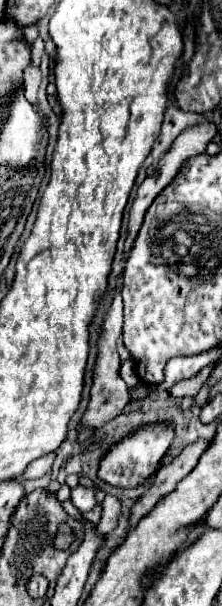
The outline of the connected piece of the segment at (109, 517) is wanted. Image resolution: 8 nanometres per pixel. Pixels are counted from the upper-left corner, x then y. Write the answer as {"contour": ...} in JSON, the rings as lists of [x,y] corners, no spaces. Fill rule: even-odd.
{"contour":[[[106,496],[104,502],[102,502],[102,518],[98,522],[98,528],[102,530],[102,534],[108,534],[110,530],[116,528],[118,524],[118,518],[120,518],[120,510],[122,508],[122,502],[114,496]]]}

